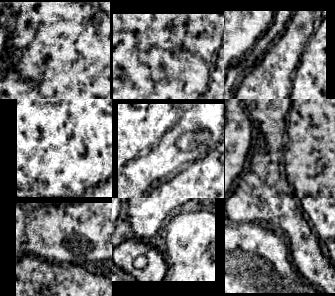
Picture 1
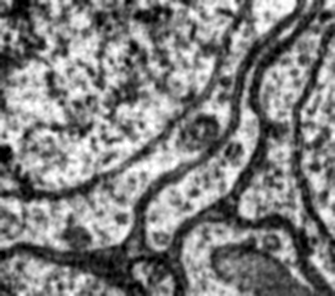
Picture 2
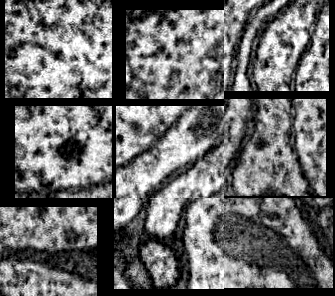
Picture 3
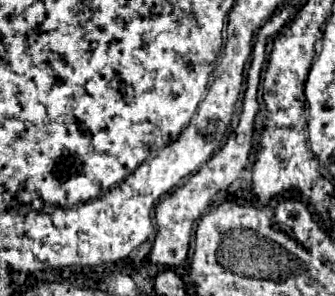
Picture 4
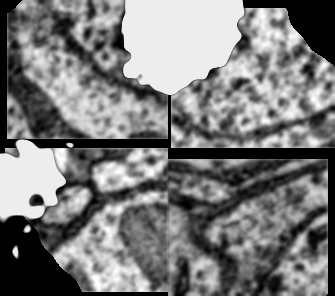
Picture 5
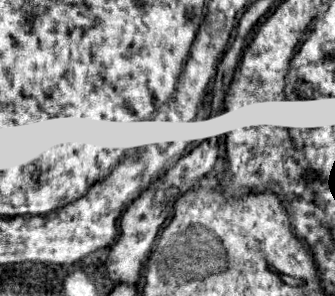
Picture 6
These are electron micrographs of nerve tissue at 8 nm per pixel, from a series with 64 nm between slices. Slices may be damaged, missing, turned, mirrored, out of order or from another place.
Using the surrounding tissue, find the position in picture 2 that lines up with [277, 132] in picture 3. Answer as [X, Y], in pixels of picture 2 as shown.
[283, 152]

